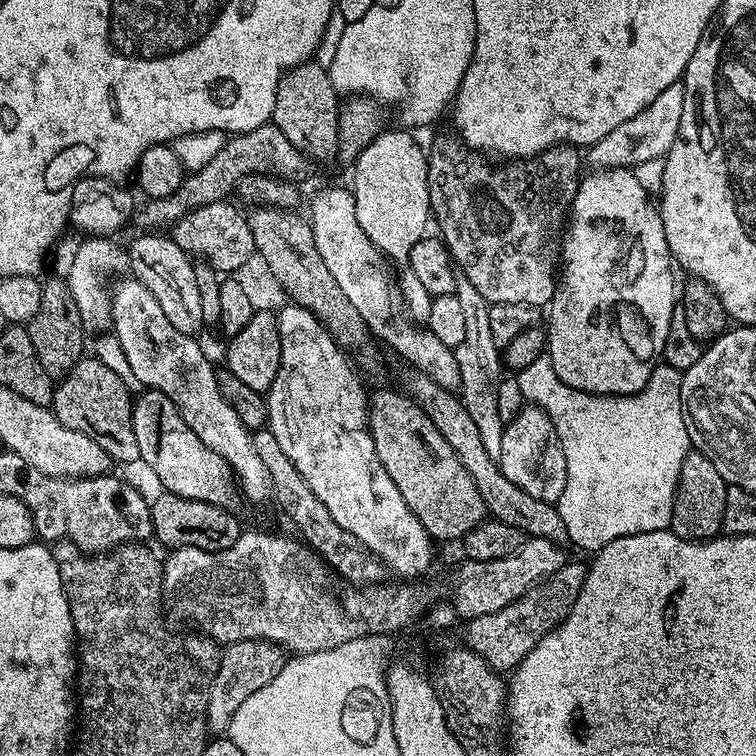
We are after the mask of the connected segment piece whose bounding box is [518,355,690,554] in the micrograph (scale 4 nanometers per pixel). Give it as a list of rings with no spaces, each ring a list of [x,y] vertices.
[[[547,355],[539,356],[530,366],[526,366],[518,374],[518,383],[520,386],[520,395],[525,401],[539,406],[548,413],[552,419],[552,425],[556,428],[556,438],[560,442],[560,448],[566,458],[566,486],[562,494],[557,498],[555,506],[558,514],[564,523],[565,537],[573,540],[580,548],[585,548],[588,554],[595,554],[600,551],[602,546],[606,546],[614,538],[619,536],[629,536],[630,534],[642,534],[643,532],[663,532],[672,522],[672,503],[676,493],[676,483],[678,474],[682,470],[682,462],[686,454],[690,451],[688,443],[688,422],[684,418],[684,405],[680,402],[680,377],[681,373],[675,368],[667,366],[653,367],[652,376],[644,384],[644,389],[640,392],[634,392],[630,396],[593,396],[586,392],[579,392],[570,386],[566,386],[554,374],[552,363],[549,362]]]

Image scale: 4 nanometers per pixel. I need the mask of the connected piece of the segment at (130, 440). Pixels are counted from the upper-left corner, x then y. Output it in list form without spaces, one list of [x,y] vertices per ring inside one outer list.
[[[82,358],[55,385],[50,405],[58,422],[70,430],[84,432],[108,451],[109,457],[116,460],[140,460],[138,442],[132,430],[130,396],[124,389],[126,380],[109,366],[95,358]]]

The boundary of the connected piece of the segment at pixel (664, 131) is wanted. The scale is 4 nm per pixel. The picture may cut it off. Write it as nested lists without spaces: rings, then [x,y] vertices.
[[[677,82],[666,90],[662,90],[653,98],[645,108],[636,116],[627,120],[618,129],[620,141],[616,144],[617,137],[610,135],[604,137],[599,145],[601,165],[622,168],[636,166],[632,164],[644,164],[647,160],[659,161],[668,155],[672,143],[680,134],[680,119],[682,118],[682,106],[684,105],[684,86]]]

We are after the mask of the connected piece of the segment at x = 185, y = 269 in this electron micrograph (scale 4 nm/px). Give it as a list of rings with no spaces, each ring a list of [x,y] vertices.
[[[171,235],[138,237],[132,245],[127,245],[126,264],[128,268],[132,267],[131,275],[154,296],[174,330],[196,334],[202,328],[204,319],[196,269],[188,253],[173,242]]]

